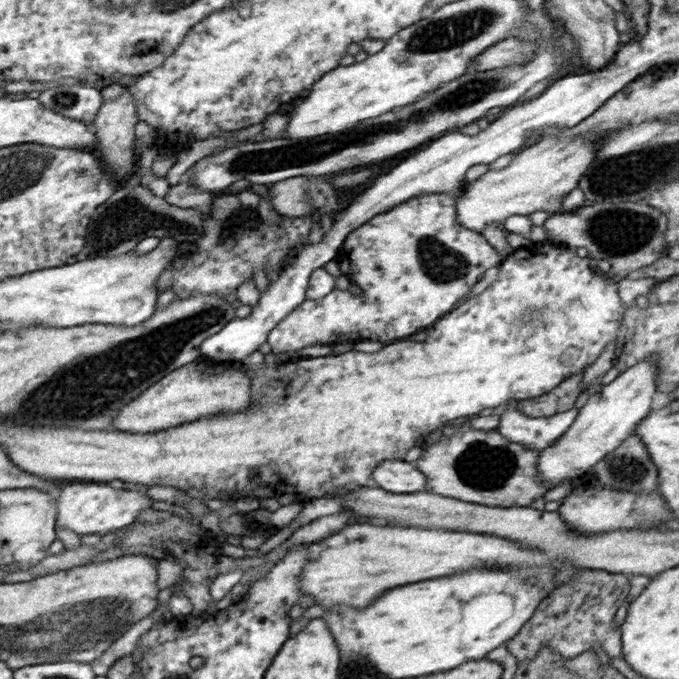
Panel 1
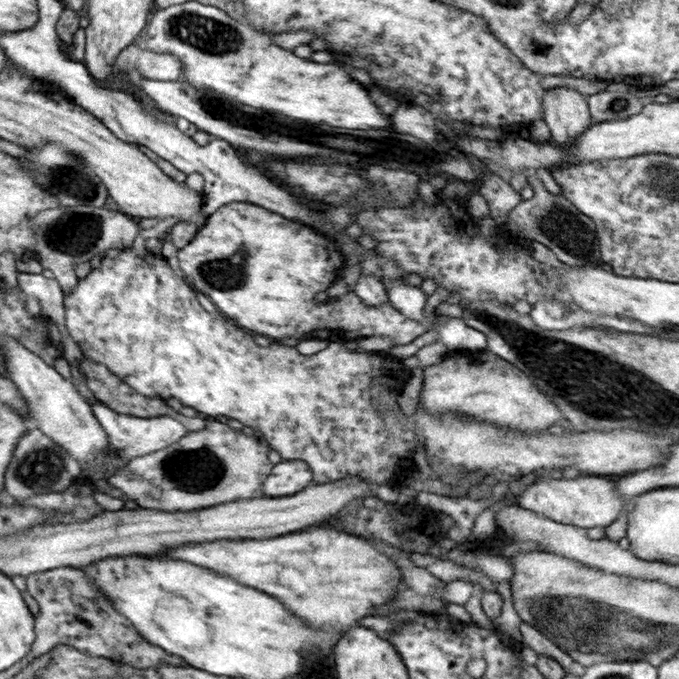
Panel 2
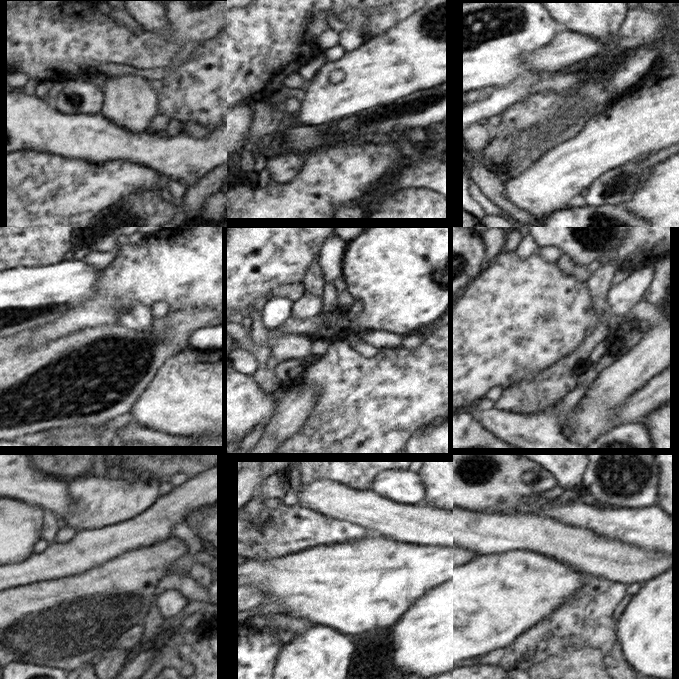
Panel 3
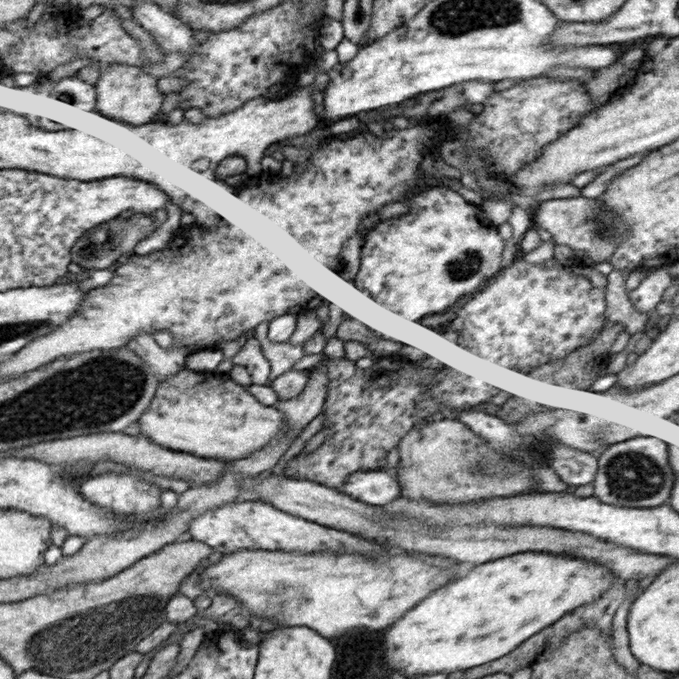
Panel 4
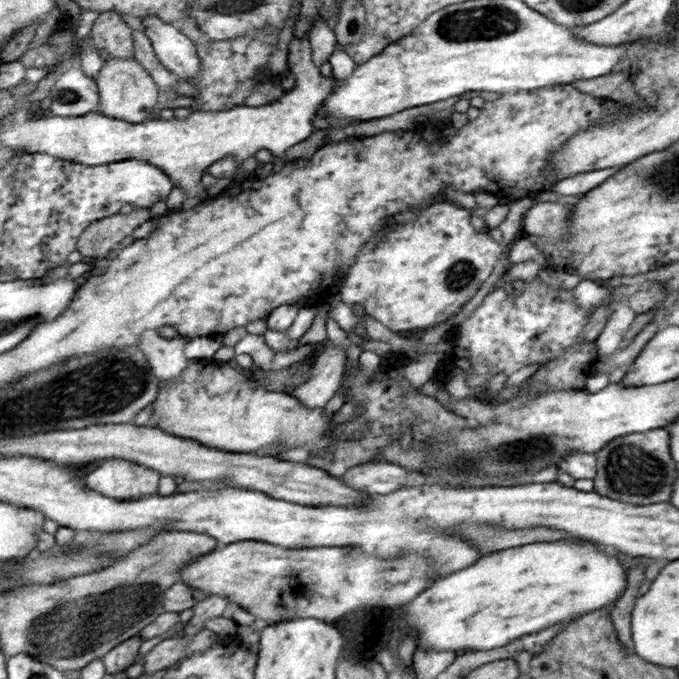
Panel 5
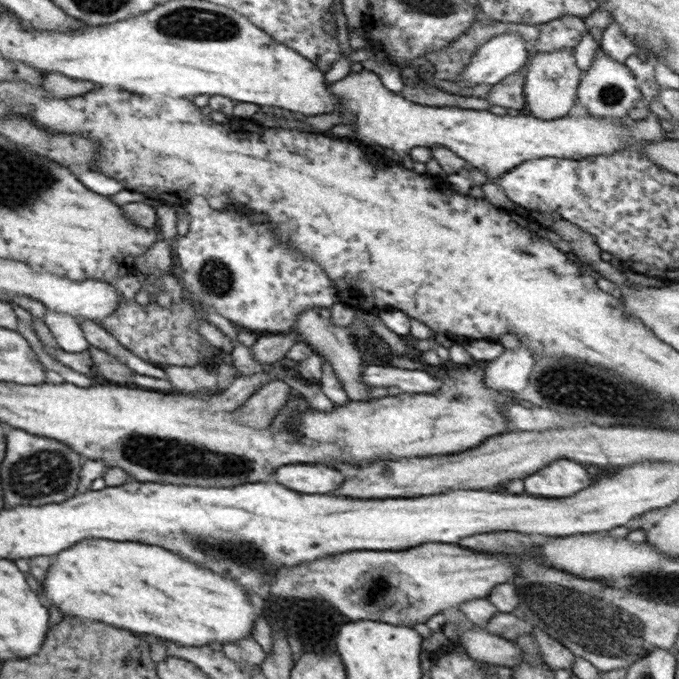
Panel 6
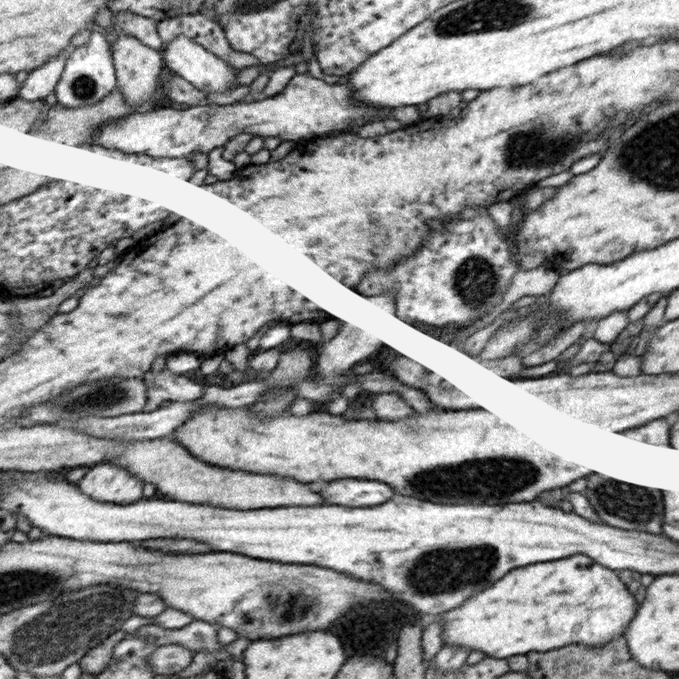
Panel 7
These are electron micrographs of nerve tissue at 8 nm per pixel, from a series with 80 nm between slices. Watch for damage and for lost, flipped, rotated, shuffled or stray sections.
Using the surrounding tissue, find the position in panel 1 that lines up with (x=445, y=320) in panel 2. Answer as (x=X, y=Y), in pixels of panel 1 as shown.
(x=243, y=326)

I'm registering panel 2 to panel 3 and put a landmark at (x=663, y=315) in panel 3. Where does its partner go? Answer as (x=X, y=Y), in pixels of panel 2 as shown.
(x=4, y=316)

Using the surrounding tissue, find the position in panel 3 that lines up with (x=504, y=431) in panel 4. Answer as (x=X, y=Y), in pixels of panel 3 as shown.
(x=501, y=421)

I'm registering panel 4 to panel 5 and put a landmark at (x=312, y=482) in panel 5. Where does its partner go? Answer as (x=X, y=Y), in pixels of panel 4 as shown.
(x=303, y=493)

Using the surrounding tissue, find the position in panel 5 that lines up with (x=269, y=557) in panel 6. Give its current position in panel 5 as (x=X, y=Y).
(x=409, y=557)

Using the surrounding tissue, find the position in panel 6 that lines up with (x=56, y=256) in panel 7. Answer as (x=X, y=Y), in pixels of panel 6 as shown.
(x=618, y=229)

